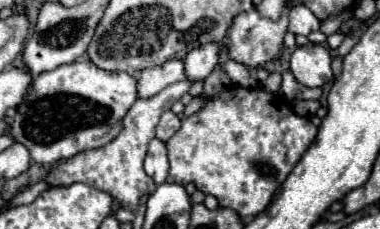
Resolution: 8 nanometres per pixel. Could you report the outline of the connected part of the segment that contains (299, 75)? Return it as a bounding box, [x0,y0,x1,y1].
[291,44,333,86]

